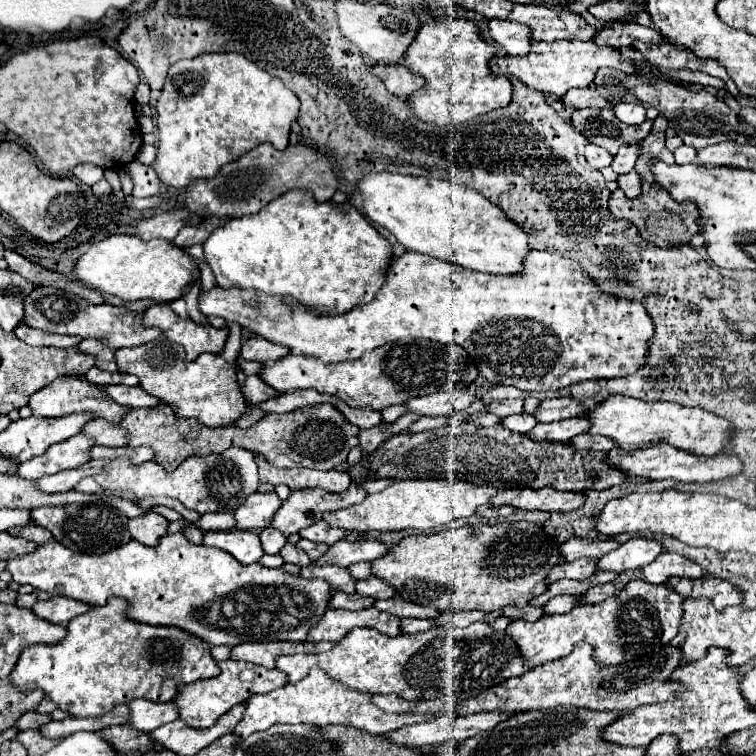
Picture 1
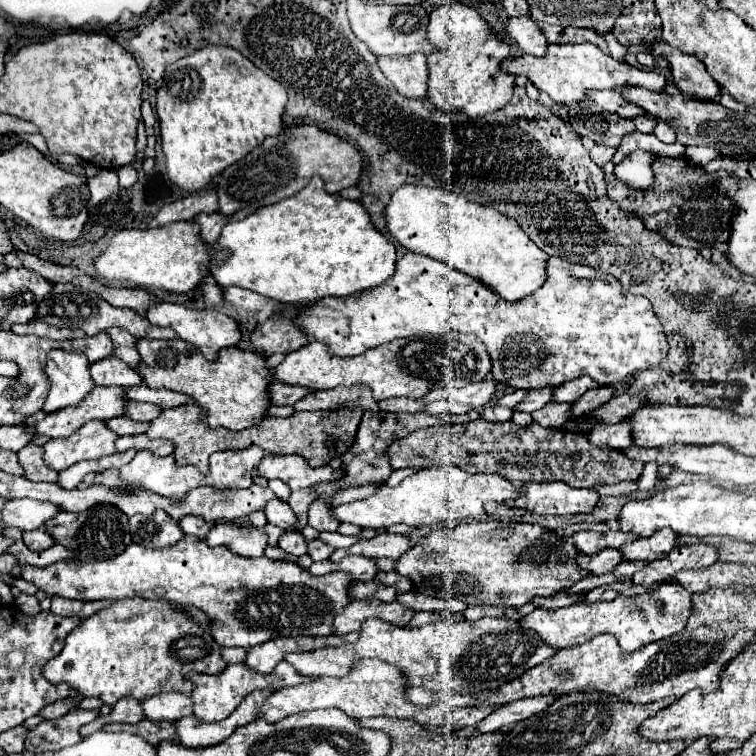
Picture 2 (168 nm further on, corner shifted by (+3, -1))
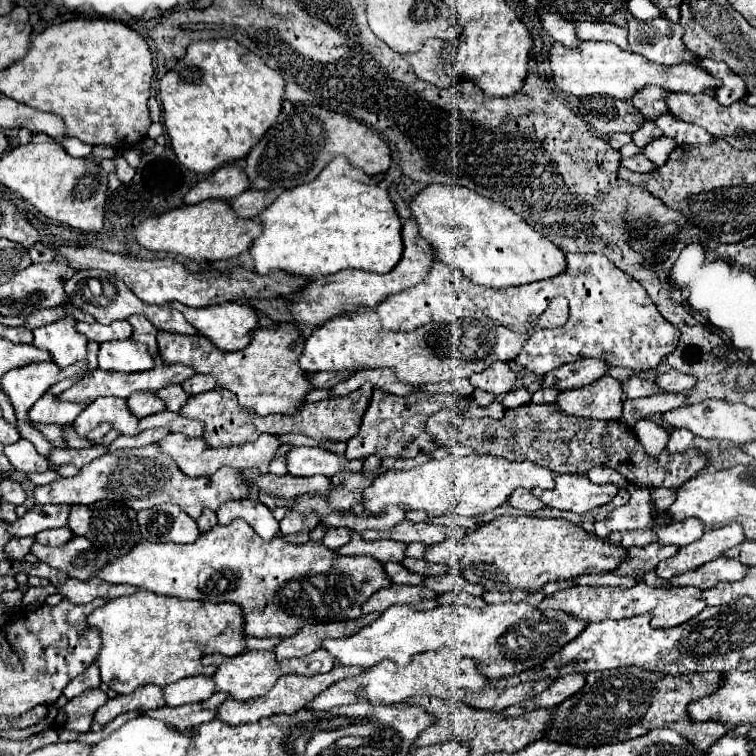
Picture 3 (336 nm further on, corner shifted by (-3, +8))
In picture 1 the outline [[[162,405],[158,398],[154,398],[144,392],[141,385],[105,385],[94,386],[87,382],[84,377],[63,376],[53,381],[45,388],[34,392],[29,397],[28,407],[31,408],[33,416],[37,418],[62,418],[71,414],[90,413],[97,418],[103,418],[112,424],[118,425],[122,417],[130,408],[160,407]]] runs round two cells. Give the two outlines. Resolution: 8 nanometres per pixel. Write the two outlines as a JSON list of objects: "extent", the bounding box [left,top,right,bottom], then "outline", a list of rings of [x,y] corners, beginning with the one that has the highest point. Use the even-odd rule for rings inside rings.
[{"extent":[28,376,130,425],"outline":[[[63,376],[49,386],[34,392],[29,397],[28,407],[31,408],[32,415],[37,418],[62,418],[71,414],[90,413],[94,417],[103,418],[116,425],[121,422],[122,417],[130,409],[130,407],[117,404],[111,396],[102,392],[100,387],[87,382],[84,377],[72,376]]]},{"extent":[100,385,162,408],"outline":[[[105,385],[100,387],[102,392],[111,396],[120,406],[130,408],[140,407],[160,407],[162,405],[158,398],[154,398],[147,392],[144,392],[141,385],[125,386],[125,385]]]}]

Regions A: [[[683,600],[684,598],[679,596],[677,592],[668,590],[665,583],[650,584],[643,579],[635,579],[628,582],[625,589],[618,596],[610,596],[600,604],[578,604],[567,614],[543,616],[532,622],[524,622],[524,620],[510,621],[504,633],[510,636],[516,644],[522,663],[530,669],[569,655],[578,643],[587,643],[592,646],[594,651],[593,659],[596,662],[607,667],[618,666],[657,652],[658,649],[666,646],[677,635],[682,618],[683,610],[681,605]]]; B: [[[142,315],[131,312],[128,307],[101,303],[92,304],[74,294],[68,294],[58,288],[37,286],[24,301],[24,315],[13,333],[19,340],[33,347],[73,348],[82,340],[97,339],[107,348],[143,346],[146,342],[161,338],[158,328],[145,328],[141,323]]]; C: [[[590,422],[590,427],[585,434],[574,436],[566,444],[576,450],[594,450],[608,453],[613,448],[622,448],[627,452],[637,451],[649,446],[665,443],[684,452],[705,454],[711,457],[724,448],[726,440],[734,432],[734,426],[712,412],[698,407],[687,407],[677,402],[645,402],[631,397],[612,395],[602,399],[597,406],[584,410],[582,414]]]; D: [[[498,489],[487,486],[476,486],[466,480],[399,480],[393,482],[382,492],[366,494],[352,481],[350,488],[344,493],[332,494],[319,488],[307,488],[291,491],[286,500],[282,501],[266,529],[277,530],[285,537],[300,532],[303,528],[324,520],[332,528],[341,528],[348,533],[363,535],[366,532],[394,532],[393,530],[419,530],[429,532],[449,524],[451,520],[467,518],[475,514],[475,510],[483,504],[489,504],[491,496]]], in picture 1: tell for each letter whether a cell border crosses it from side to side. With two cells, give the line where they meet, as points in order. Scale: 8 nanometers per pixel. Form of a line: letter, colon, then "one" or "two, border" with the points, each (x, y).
A: one
B: two, border (21, 321), (42, 331), (78, 335), (82, 339)
C: two, border (587, 432), (590, 434), (606, 435), (616, 446)
D: two, border (368, 495), (360, 502), (347, 507), (333, 511), (327, 510), (322, 515), (322, 519)

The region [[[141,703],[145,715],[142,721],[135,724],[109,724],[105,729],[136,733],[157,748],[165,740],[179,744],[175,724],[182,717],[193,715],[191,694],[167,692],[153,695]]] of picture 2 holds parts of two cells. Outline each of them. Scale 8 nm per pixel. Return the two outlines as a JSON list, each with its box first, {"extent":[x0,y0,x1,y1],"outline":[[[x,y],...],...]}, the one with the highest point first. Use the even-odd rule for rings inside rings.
[{"extent":[141,692,193,721],"outline":[[[167,692],[141,701],[145,719],[149,721],[176,721],[193,715],[191,694]]]},{"extent":[105,719,179,747],"outline":[[[143,719],[135,724],[109,724],[105,726],[108,731],[123,730],[136,733],[154,747],[160,746],[161,741],[169,740],[179,744],[179,736],[175,730],[176,721],[149,721]]]}]

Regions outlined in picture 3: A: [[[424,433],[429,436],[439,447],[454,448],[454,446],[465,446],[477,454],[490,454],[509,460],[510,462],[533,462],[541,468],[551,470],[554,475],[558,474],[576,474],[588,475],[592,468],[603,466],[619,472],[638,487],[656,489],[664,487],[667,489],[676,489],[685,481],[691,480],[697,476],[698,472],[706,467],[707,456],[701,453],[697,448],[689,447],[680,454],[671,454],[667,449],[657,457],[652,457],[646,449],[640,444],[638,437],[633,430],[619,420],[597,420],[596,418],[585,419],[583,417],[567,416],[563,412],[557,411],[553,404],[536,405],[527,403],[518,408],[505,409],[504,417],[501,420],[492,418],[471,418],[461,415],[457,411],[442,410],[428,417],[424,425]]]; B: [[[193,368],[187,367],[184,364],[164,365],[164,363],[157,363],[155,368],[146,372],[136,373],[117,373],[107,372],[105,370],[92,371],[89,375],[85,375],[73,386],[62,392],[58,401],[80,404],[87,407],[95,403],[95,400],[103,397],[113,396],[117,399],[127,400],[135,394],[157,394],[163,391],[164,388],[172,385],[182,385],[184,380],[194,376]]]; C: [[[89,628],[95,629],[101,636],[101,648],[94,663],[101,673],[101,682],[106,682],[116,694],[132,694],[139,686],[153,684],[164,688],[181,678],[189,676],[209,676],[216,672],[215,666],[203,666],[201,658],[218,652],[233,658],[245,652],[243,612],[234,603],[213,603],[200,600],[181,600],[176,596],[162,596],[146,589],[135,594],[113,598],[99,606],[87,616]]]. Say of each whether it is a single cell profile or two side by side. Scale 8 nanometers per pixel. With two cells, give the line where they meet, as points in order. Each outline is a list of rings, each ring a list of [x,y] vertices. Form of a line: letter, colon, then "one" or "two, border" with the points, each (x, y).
A: one
B: one
C: one

